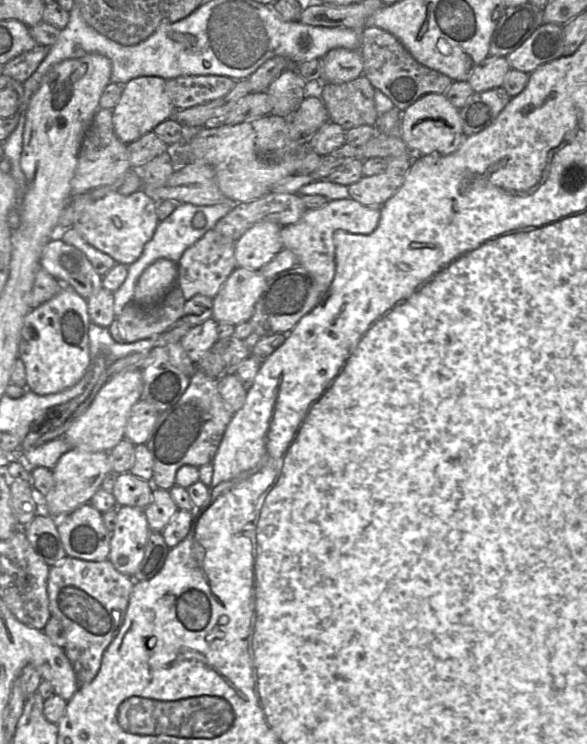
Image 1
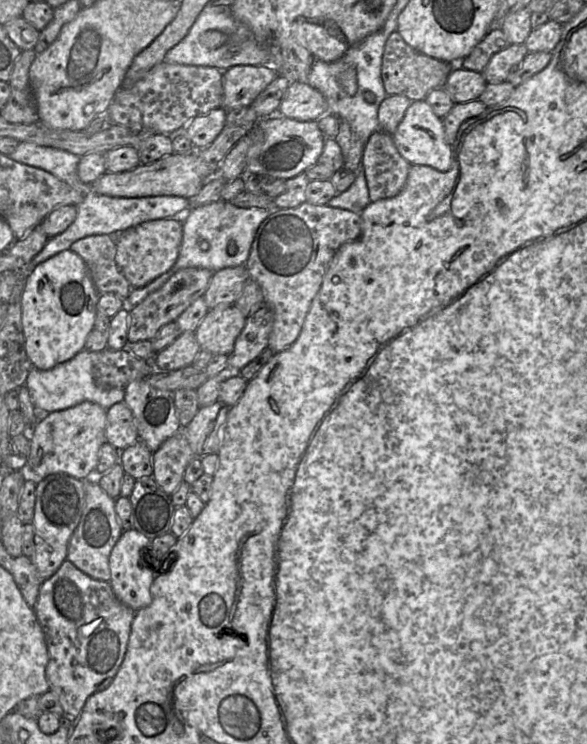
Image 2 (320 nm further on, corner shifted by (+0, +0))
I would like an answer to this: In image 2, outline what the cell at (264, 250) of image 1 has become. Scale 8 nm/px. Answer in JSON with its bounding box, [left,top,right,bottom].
[203,265,250,309]

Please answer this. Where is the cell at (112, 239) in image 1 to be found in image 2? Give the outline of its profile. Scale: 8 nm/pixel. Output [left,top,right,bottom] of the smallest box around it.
[115,218,183,288]

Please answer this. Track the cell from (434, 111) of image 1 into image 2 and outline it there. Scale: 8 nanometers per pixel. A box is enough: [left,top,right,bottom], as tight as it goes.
[392,100,454,172]

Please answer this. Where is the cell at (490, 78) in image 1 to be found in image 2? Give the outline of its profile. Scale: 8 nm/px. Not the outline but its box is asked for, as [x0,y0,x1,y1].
[443,65,487,104]

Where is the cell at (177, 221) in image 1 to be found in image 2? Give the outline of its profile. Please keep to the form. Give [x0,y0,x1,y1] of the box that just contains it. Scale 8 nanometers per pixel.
[123,200,272,312]

